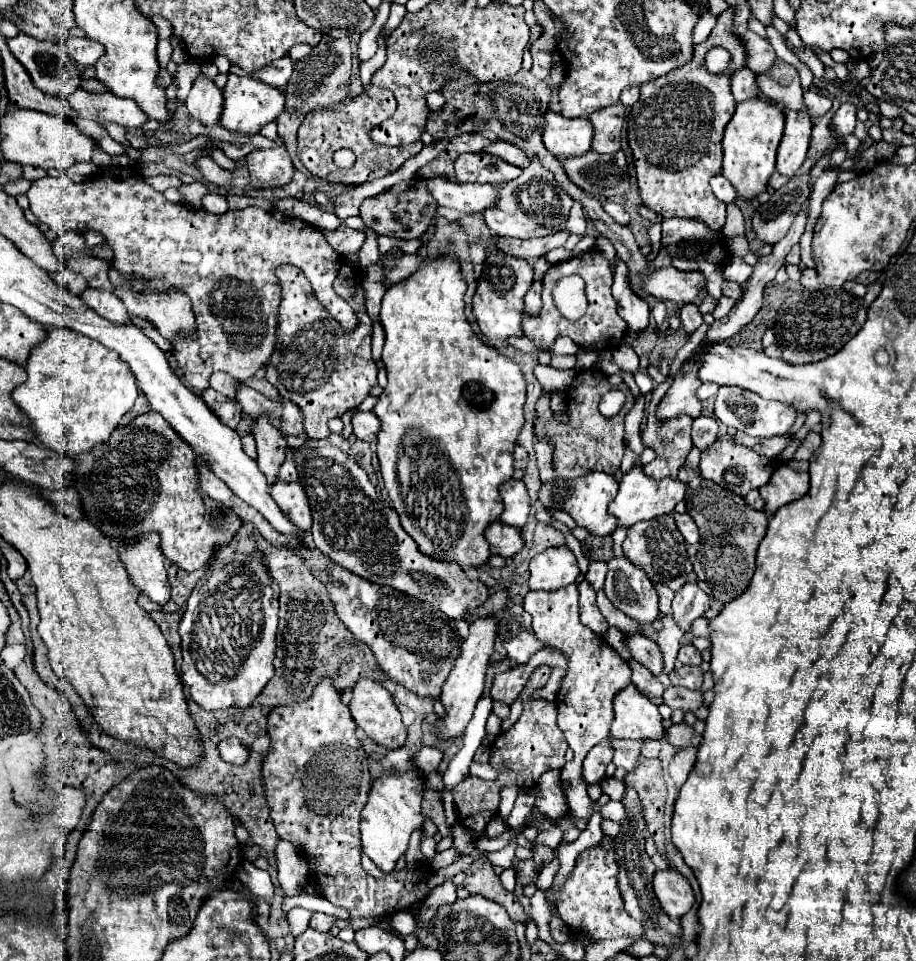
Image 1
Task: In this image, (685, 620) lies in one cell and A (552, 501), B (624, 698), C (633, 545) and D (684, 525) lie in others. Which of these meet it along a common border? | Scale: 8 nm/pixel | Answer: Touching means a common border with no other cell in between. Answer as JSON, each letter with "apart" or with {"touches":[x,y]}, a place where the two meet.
{"A":"apart","B":"apart","C":{"touches":[683,585]},"D":"apart"}

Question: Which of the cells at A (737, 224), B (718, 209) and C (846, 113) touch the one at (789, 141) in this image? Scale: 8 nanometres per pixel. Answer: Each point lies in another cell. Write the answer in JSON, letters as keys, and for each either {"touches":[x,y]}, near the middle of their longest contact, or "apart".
{"A":"apart","B":"apart","C":"apart"}

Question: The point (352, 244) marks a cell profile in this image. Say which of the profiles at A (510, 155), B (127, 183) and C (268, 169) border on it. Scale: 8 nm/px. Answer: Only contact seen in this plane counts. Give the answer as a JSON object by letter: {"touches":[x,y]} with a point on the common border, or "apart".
{"A":"apart","B":{"touches":[330,244]},"C":"apart"}

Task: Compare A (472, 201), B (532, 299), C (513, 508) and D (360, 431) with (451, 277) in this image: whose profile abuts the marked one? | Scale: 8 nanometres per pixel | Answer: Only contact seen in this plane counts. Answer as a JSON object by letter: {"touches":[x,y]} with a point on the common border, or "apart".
{"A":"apart","B":"apart","C":{"touches":[502,498]},"D":{"touches":[379,423]}}

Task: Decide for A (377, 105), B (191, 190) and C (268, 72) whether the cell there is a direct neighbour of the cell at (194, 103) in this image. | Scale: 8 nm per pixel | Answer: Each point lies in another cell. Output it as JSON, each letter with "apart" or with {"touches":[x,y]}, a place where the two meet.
{"A":"apart","B":"apart","C":"apart"}

